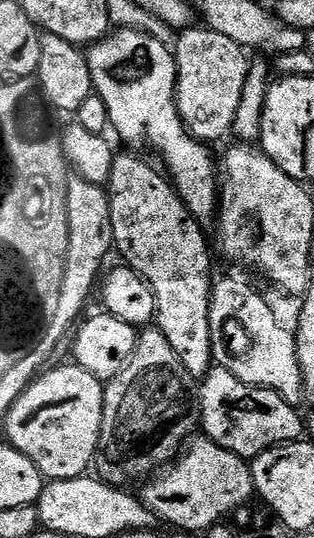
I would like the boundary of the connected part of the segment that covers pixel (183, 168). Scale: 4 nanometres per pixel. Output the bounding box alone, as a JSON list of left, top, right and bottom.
[85,29,217,221]

